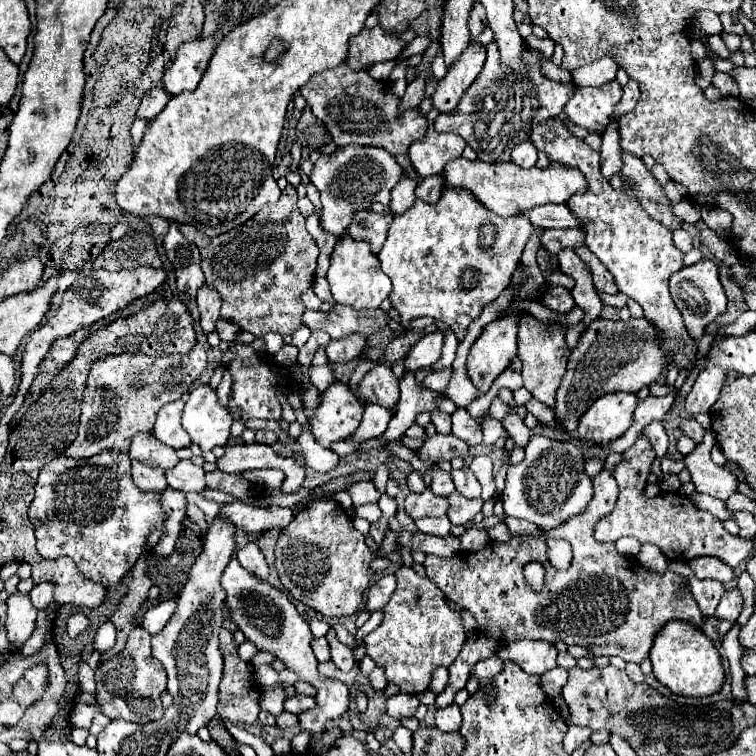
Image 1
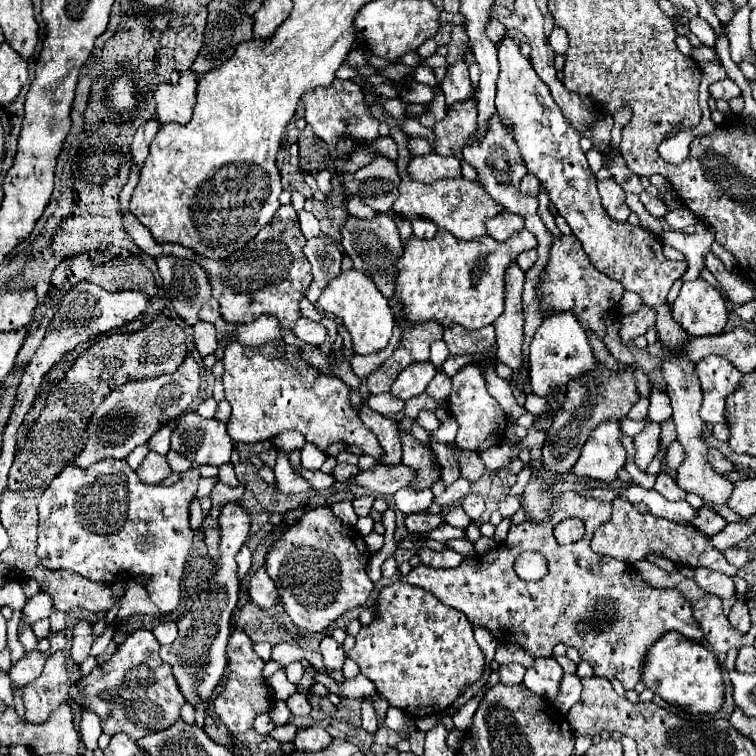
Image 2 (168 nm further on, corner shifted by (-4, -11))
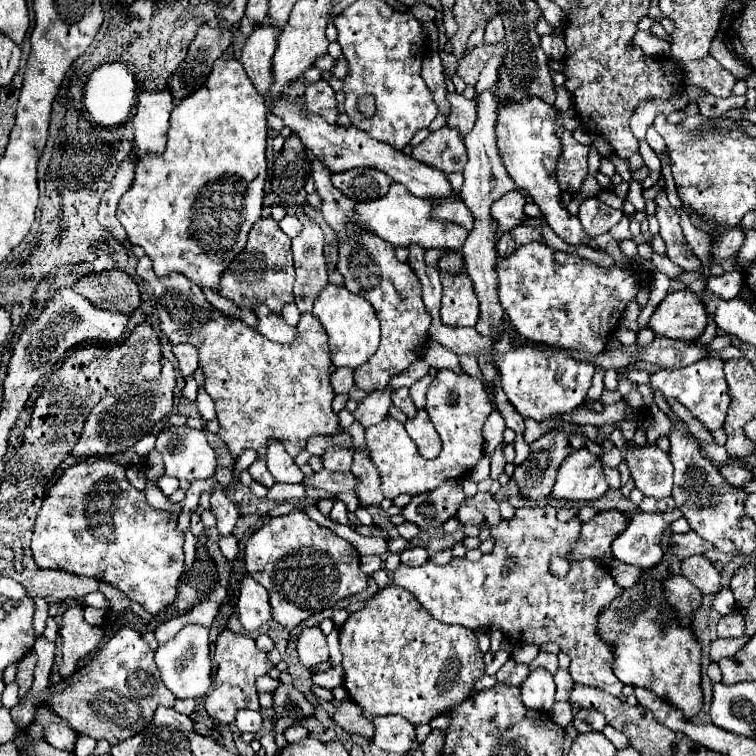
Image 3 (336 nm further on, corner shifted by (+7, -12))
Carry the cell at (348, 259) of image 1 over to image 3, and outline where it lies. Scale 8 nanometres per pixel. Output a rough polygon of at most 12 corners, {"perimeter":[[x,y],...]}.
{"perimeter":[[327,284],[313,314],[329,334],[331,362],[357,368],[379,346],[365,298]]}

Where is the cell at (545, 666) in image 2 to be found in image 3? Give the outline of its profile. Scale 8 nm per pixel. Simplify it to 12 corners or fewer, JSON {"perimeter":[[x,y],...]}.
{"perimeter":[[535,668],[521,684],[523,704],[549,712],[555,696],[553,674]]}

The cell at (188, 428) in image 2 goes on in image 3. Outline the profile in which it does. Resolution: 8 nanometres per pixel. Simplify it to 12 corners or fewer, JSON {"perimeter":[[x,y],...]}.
{"perimeter":[[169,426],[157,436],[165,474],[215,474],[205,430]]}

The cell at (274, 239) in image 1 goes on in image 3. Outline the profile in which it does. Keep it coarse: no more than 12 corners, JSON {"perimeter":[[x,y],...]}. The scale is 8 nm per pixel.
{"perimeter":[[253,224],[221,274],[221,296],[275,316],[293,302],[291,238]]}

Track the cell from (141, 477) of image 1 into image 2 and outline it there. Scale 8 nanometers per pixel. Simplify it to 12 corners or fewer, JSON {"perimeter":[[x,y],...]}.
{"perimeter":[[150,451],[136,469],[146,485],[158,485],[172,473],[164,455]]}

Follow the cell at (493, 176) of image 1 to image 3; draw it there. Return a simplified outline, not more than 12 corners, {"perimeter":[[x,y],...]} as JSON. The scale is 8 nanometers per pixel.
{"perimeter":[[393,182],[357,204],[365,226],[393,246],[461,250],[467,232],[435,220],[437,198]]}

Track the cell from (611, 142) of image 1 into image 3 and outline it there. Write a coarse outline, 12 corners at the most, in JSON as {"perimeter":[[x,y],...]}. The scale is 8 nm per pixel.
{"perimeter":[[597,196],[585,198],[579,220],[589,236],[609,232],[623,210],[607,206]]}

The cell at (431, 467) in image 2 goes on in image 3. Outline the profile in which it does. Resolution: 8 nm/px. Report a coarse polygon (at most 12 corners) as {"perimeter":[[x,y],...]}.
{"perimeter":[[439,370],[427,412],[443,450],[422,458],[387,416],[365,430],[383,494],[421,494],[483,456],[480,380]]}

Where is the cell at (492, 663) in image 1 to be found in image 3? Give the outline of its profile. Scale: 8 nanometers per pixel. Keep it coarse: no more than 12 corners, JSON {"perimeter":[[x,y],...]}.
{"perimeter":[[507,660],[495,674],[497,682],[519,686],[527,674],[527,664]]}

